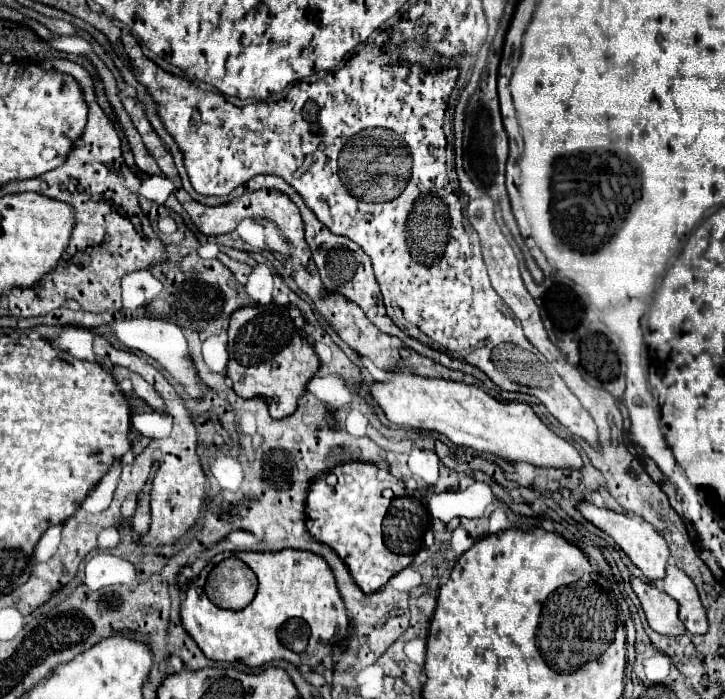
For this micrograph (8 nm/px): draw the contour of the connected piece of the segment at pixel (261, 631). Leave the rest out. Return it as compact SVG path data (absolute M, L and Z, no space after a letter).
M282 549L276 553L270 551L246 551L236 553L256 575L258 575L258 591L252 603L240 611L220 609L216 607L204 591L192 591L188 587L186 599L180 605L180 621L186 629L186 633L196 641L200 651L214 661L242 661L248 667L260 667L274 659L284 659L294 665L308 665L316 661L318 645L324 641L332 641L336 635L344 633L348 629L348 613L346 607L338 595L336 581L332 575L332 569L326 565L326 561L320 555L314 555L310 551L298 551L298 549Z

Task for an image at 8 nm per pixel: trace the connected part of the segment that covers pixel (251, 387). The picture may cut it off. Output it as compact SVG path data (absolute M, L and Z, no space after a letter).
M274 303L242 307L240 311L236 311L236 315L232 315L228 325L228 353L230 353L230 361L226 367L226 375L232 379L232 389L236 391L236 395L242 399L252 399L252 397L264 399L274 419L288 417L292 415L292 411L296 411L296 403L304 393L306 383L318 371L318 355L306 341L302 313L298 309L278 307Z

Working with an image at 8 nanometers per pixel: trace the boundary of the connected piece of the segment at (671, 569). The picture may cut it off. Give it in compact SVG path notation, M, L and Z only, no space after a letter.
M674 563L666 567L666 577L662 579L664 591L678 601L678 615L686 627L688 633L692 635L702 635L708 631L708 621L706 621L706 611L702 609L696 585L684 571L680 571Z

